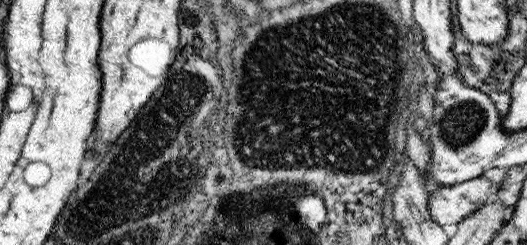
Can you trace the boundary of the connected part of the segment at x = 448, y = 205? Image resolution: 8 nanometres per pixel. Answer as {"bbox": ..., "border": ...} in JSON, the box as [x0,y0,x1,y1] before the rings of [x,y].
{"bbox":[427,175,502,227],"border":[[[483,175],[471,180],[437,188],[429,194],[427,210],[433,221],[441,227],[459,224],[471,216],[481,205],[486,205],[501,189],[502,181],[494,182]]]}

